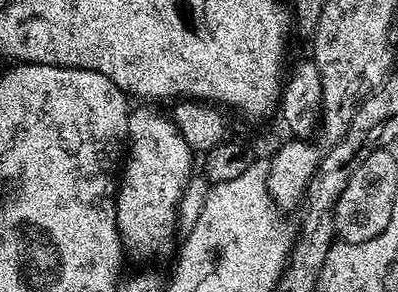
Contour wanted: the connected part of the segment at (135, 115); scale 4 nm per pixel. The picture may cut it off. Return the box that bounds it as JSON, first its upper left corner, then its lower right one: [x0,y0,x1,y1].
[116,105,193,261]

